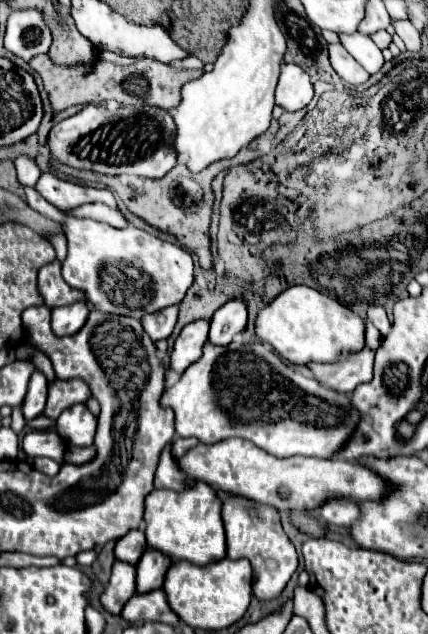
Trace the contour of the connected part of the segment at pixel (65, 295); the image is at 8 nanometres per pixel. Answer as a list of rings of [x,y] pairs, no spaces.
[[[55,260],[39,270],[39,294],[43,298],[43,304],[47,308],[57,308],[57,306],[67,306],[75,302],[85,302],[89,310],[93,310],[93,304],[87,300],[85,292],[77,292],[77,288],[71,288],[63,278],[61,278],[61,262]]]

